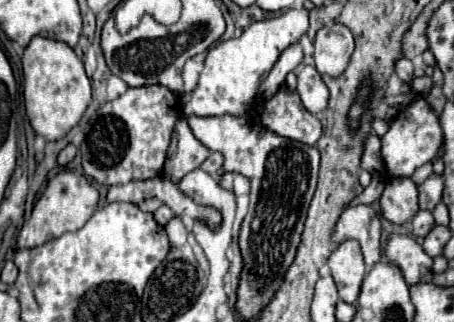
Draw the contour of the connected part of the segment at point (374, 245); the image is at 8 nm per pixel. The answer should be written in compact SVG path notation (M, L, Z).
M358 204L358 206L348 206L332 232L332 242L340 244L344 240L358 240L362 254L364 254L364 262L366 262L366 270L370 272L374 264L378 264L382 260L382 248L380 248L380 216L374 208L370 208L370 218L368 218L368 208L366 204Z

